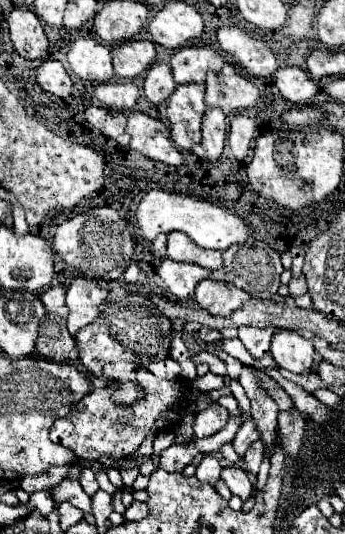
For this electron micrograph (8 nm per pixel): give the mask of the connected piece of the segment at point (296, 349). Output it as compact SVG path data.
M281 329L271 341L271 357L281 369L291 373L305 373L313 367L315 349L311 339L305 339L289 329Z

